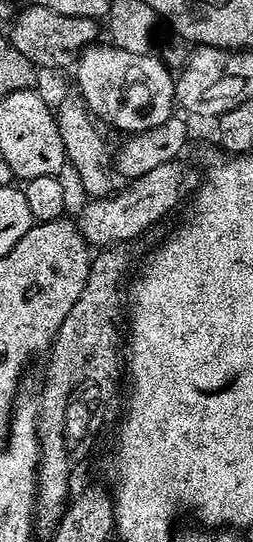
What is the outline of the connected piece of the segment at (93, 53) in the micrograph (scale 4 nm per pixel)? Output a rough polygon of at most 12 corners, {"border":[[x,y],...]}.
{"border":[[111,43],[75,63],[90,113],[134,134],[175,111],[160,56]]}

